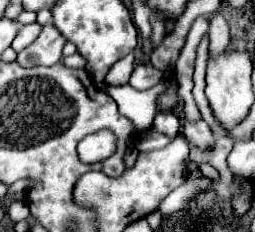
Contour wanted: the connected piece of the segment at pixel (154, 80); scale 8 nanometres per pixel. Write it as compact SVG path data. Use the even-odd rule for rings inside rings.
M139 63L135 69L133 69L133 75L129 79L129 85L135 87L135 89L149 89L153 85L157 85L161 81L163 73L155 67L151 67L149 63Z

